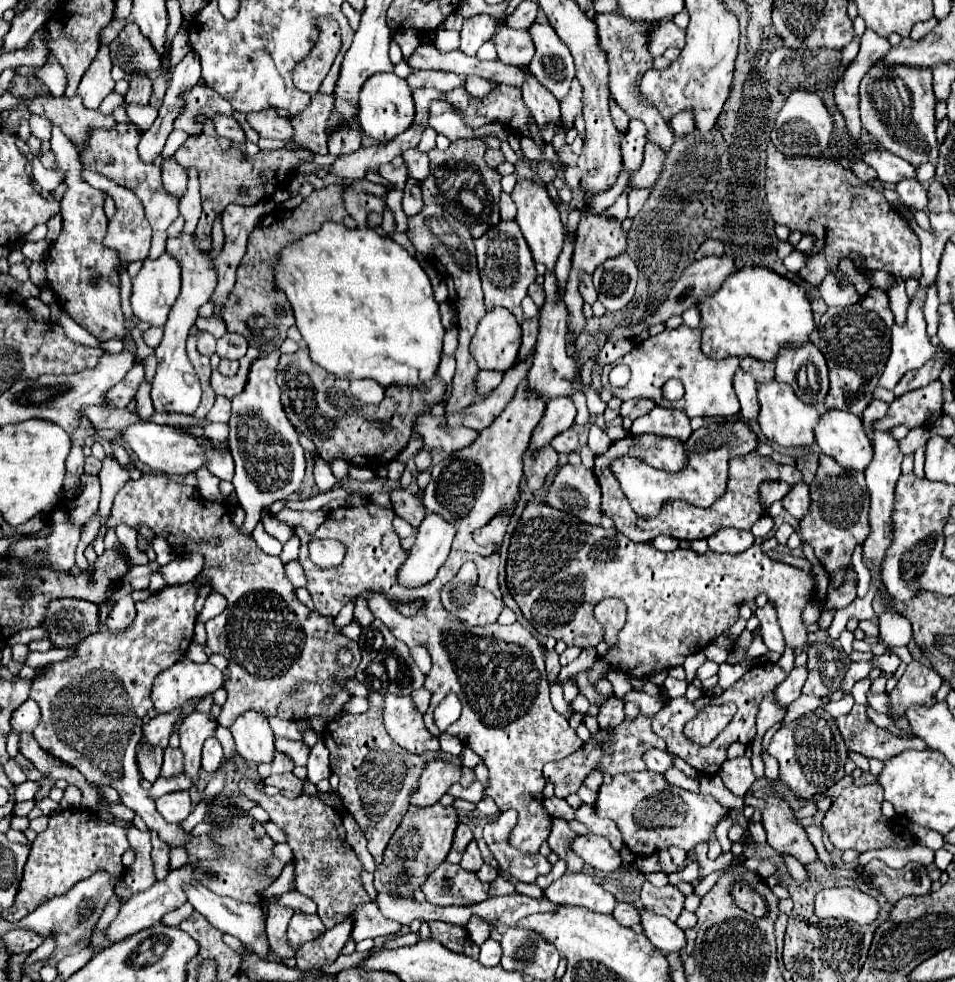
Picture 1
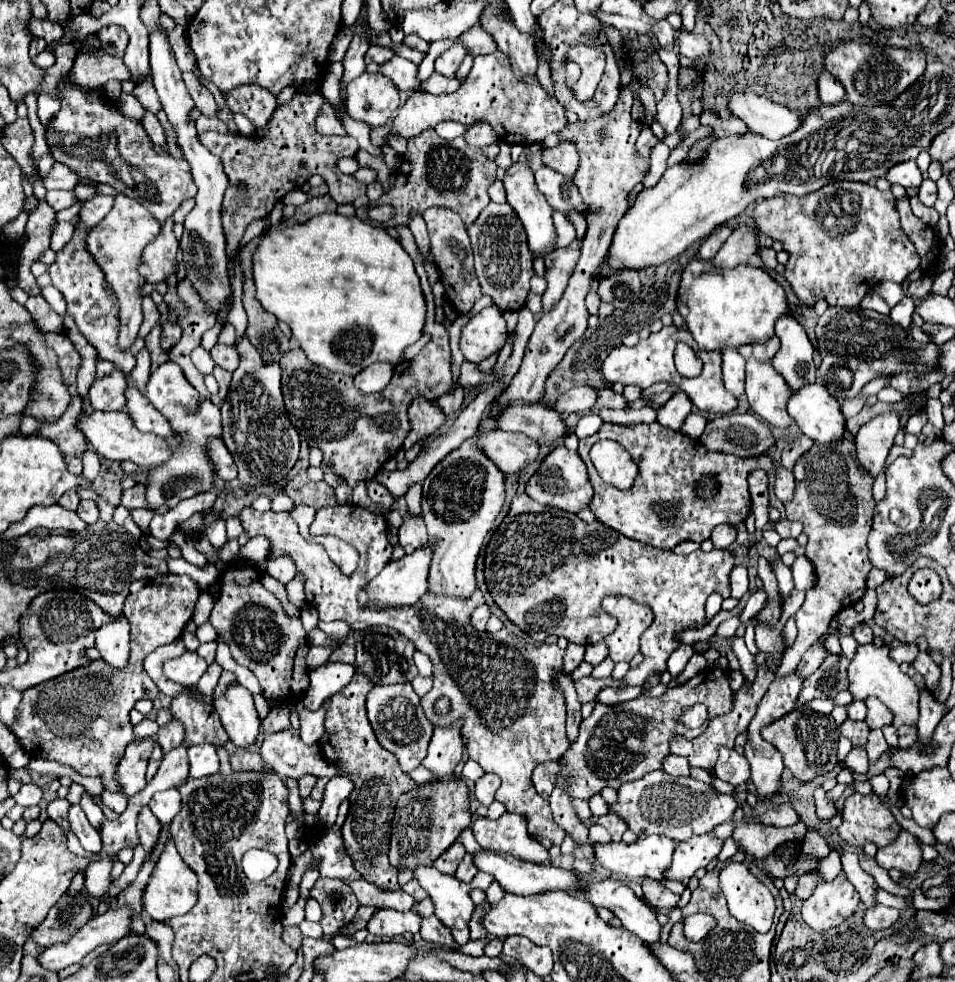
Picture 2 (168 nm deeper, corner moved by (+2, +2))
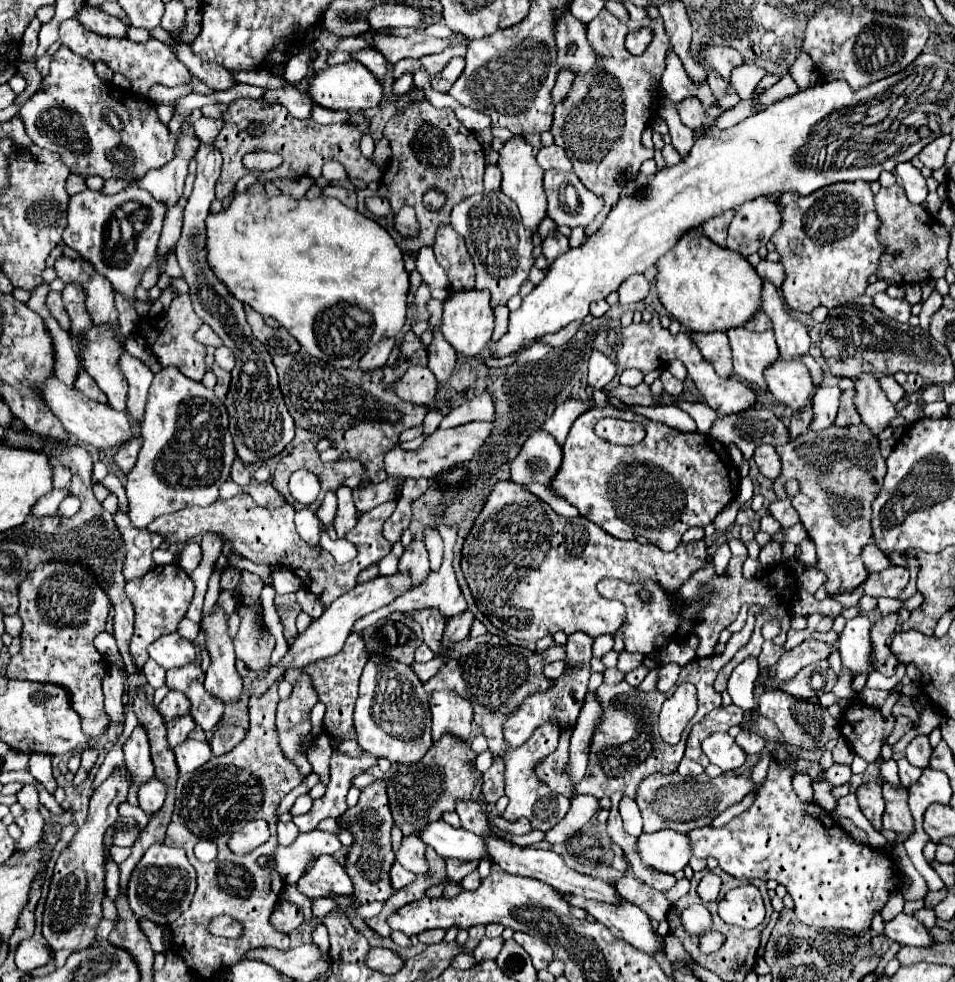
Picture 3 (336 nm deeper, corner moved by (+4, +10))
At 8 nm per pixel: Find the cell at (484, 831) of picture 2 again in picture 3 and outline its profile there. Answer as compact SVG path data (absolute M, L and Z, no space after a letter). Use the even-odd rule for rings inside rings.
M459 801L457 803L457 815L461 817L463 829L479 835L479 837L499 837L491 831L489 821L485 817L485 811L475 801Z

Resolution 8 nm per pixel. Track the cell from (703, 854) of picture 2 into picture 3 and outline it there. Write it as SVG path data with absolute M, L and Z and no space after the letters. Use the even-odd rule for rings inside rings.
M779 761L771 763L771 765L769 765L767 781L765 781L761 787L757 787L755 803L753 803L745 813L741 813L739 817L733 817L727 825L723 825L723 827L719 827L719 829L711 829L711 825L705 825L705 827L699 827L699 829L693 829L693 831L687 833L687 837L691 837L691 855L693 855L693 857L699 857L699 859L715 857L715 859L719 861L719 867L721 867L723 871L727 871L729 875L737 877L737 879L757 879L757 877L759 877L759 879L765 879L765 881L775 879L777 883L785 885L787 891L791 893L791 897L795 899L795 915L797 915L797 919L799 919L801 923L813 925L813 927L817 927L817 929L849 929L849 931L853 931L853 933L867 931L867 929L871 927L871 915L873 915L877 909L883 909L883 905L885 905L885 901L887 901L887 895L897 889L897 883L899 883L897 863L893 861L891 855L883 853L883 849L873 849L873 847L869 847L869 845L857 843L851 835L847 835L847 833L829 817L829 813L821 811L821 809L815 807L813 803L801 803L801 801L797 799L797 795L793 793L793 787L791 787L791 777L793 777L793 775L795 775L795 769L793 769L791 765L779 763Z

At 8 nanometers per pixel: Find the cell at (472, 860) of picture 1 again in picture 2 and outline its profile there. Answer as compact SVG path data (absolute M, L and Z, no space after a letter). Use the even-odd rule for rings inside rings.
M465 855L463 861L461 861L459 867L457 867L455 877L457 877L459 881L463 881L463 883L471 883L475 875L477 875L477 869L473 869L473 861L469 861L469 855Z

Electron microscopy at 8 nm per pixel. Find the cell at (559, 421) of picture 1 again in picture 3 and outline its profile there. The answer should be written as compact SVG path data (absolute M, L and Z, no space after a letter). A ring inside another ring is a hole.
M593 349L591 359L589 359L589 381L587 385L591 389L605 389L605 385L615 377L615 363L603 355L601 351Z

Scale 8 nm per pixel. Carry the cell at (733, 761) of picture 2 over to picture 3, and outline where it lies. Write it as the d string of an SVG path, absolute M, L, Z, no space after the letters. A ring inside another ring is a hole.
M713 733L701 743L701 747L709 761L721 767L725 773L739 769L745 763L743 749L735 743L735 739L729 733Z

